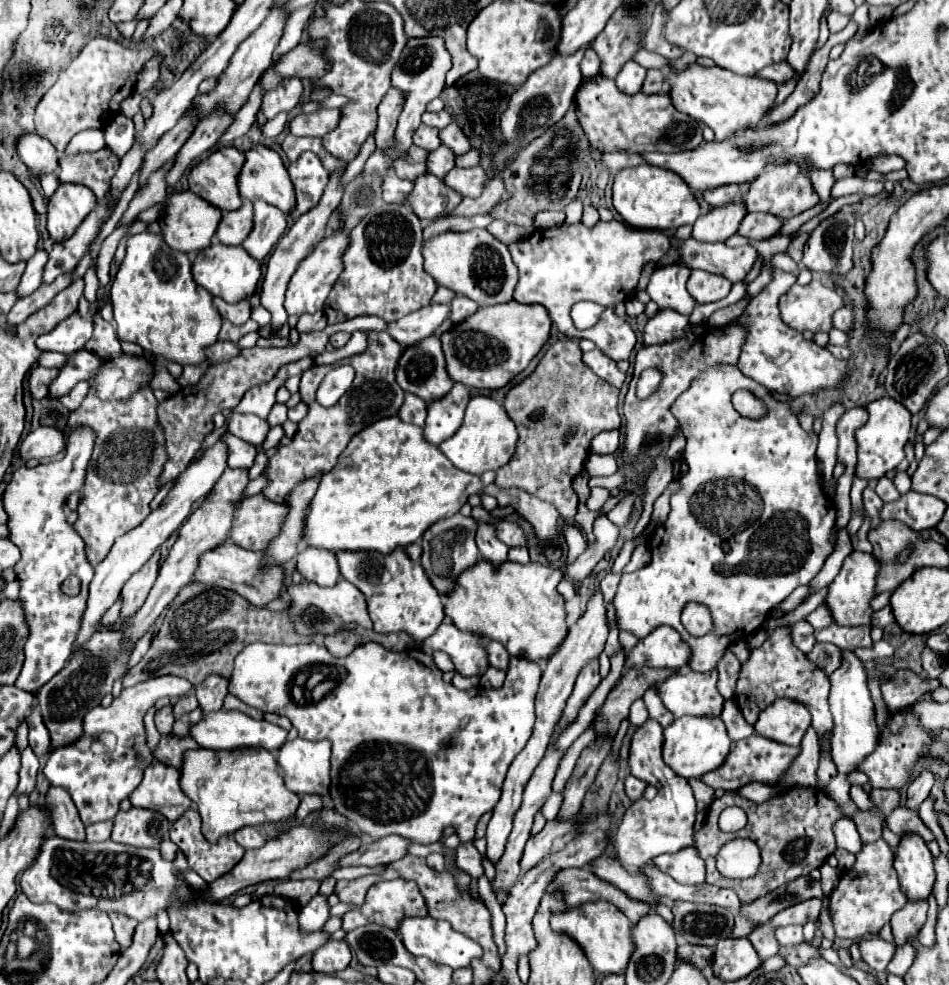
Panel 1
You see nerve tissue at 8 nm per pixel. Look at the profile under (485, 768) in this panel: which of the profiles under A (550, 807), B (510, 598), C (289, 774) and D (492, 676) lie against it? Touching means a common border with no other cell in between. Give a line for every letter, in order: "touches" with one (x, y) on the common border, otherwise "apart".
A: apart
B: touches (527, 659)
C: touches (329, 756)
D: touches (498, 685)

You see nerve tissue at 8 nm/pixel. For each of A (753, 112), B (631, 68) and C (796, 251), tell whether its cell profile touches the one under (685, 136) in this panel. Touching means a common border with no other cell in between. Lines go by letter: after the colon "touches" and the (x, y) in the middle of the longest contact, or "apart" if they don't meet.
A: touches (679, 110)
B: touches (624, 92)
C: apart

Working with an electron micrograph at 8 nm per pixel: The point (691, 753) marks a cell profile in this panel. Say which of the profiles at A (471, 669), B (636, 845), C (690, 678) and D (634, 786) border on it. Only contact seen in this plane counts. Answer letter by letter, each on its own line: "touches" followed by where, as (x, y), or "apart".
A: apart
B: touches (667, 763)
C: touches (698, 716)
D: apart

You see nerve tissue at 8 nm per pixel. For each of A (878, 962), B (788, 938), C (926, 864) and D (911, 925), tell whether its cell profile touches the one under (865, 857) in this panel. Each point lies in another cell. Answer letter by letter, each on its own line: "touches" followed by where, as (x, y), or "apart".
A: touches (866, 937)
B: apart
C: touches (897, 877)
D: touches (896, 911)

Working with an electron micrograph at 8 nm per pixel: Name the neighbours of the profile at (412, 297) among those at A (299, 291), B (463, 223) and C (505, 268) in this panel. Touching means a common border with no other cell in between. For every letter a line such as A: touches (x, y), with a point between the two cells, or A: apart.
A: touches (342, 271)
B: touches (421, 232)
C: touches (424, 267)

